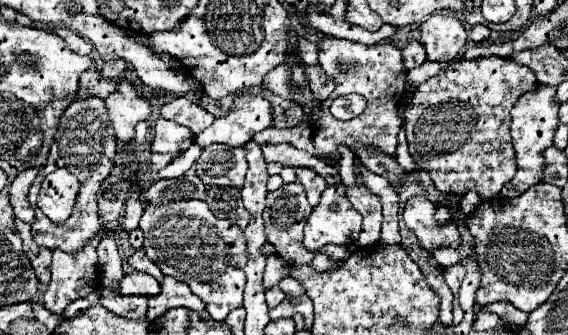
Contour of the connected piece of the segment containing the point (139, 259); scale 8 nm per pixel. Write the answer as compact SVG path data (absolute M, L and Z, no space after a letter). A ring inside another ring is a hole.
M138 250L138 252L134 252L134 254L128 258L128 264L130 264L134 270L138 270L138 272L146 272L146 274L154 276L158 282L164 278L164 274L158 270L158 266L146 258L144 250Z

